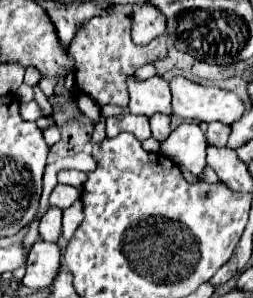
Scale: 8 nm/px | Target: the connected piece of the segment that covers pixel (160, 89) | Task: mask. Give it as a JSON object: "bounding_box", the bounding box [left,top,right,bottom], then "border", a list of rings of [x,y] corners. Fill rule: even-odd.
{"bounding_box":[126,75,172,117],"border":[[[130,75],[130,79],[126,81],[128,93],[130,93],[130,103],[128,103],[128,111],[134,115],[148,115],[152,117],[154,113],[172,113],[170,101],[170,87],[168,81],[160,75],[154,75],[150,79],[136,79],[134,75]]]}

